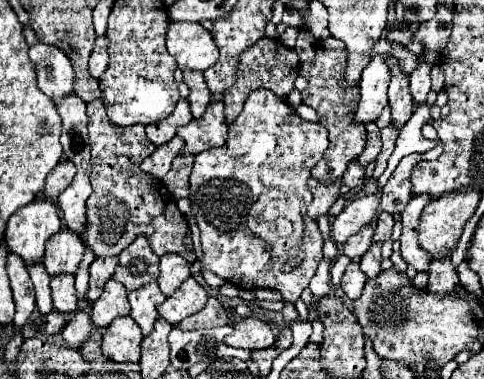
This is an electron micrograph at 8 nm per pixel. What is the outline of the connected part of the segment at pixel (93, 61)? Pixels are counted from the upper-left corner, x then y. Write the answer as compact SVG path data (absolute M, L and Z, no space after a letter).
M99 36L99 38L95 40L95 48L93 48L91 58L89 58L89 70L91 70L91 74L93 74L95 78L101 76L101 74L105 72L105 68L107 68L107 60L109 60L109 56L107 56L107 46L109 46L107 36Z

